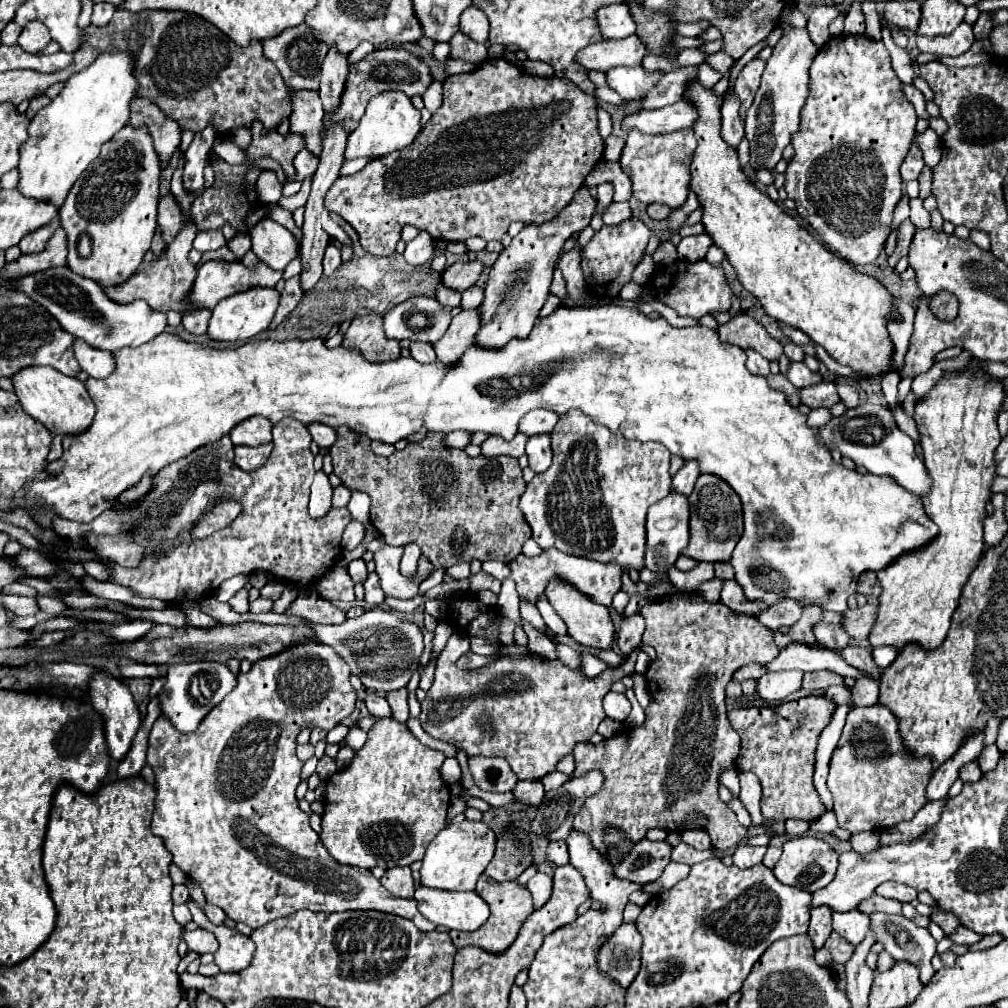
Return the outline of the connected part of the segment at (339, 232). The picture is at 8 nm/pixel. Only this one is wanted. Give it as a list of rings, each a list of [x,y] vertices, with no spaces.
[[[323,210],[321,215],[323,229],[328,235],[337,238],[341,244],[352,246],[352,241],[347,233],[331,218],[328,210]]]

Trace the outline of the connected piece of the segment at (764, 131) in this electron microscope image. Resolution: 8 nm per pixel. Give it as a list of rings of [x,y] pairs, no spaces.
[[[792,27],[772,49],[772,57],[766,61],[766,69],[762,73],[760,89],[756,91],[752,107],[746,111],[746,139],[750,141],[752,169],[772,169],[782,159],[782,149],[790,143],[790,135],[798,129],[800,111],[802,105],[806,105],[808,71],[816,53],[818,47],[812,43],[806,27]]]

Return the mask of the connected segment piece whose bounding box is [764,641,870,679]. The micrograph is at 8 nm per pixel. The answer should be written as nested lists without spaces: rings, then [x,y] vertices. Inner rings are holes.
[[[792,641],[786,647],[782,647],[780,655],[774,661],[766,663],[764,667],[766,667],[766,671],[782,671],[782,669],[818,671],[818,669],[828,669],[828,671],[834,671],[842,677],[870,679],[868,675],[850,667],[840,655],[834,655],[834,651],[810,649],[806,643],[800,643],[800,641]]]

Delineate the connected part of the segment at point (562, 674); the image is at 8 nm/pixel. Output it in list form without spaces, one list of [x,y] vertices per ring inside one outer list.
[[[636,647],[620,667],[606,669],[598,677],[588,679],[584,673],[570,671],[562,661],[550,661],[538,655],[506,661],[498,659],[472,671],[458,669],[452,661],[450,649],[446,649],[440,653],[440,659],[436,663],[434,685],[428,689],[426,699],[422,701],[420,723],[428,735],[462,749],[468,757],[502,757],[510,763],[518,779],[542,779],[546,773],[556,769],[556,763],[564,755],[572,753],[572,747],[578,741],[586,741],[596,733],[600,721],[606,717],[602,709],[602,697],[610,691],[612,681],[636,675],[634,665],[638,651],[640,647]]]

